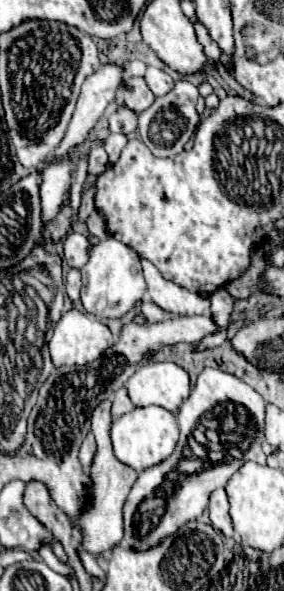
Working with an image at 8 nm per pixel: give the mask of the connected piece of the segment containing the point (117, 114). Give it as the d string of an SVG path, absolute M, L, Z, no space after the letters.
M117 104L115 110L109 114L107 122L109 122L109 132L111 134L121 132L121 134L129 136L137 130L137 114L131 108L127 108L125 104Z

